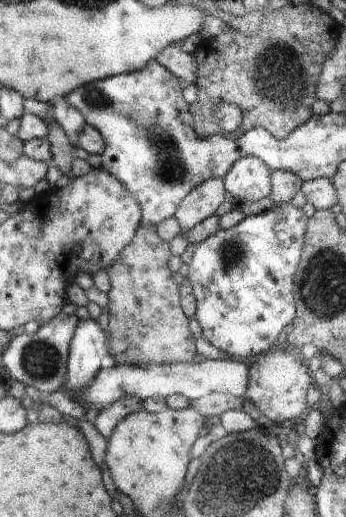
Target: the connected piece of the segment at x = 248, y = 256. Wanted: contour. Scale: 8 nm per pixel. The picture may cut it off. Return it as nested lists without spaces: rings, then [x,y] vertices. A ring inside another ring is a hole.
[[[274,205],[257,215],[245,216],[238,225],[230,229],[218,230],[216,235],[198,243],[190,263],[187,279],[192,283],[196,299],[195,318],[200,323],[202,335],[220,351],[246,362],[246,357],[268,352],[268,349],[280,341],[278,335],[282,329],[292,324],[294,319],[294,297],[292,297],[292,279],[301,260],[304,245],[306,217],[302,209],[294,205]]]

